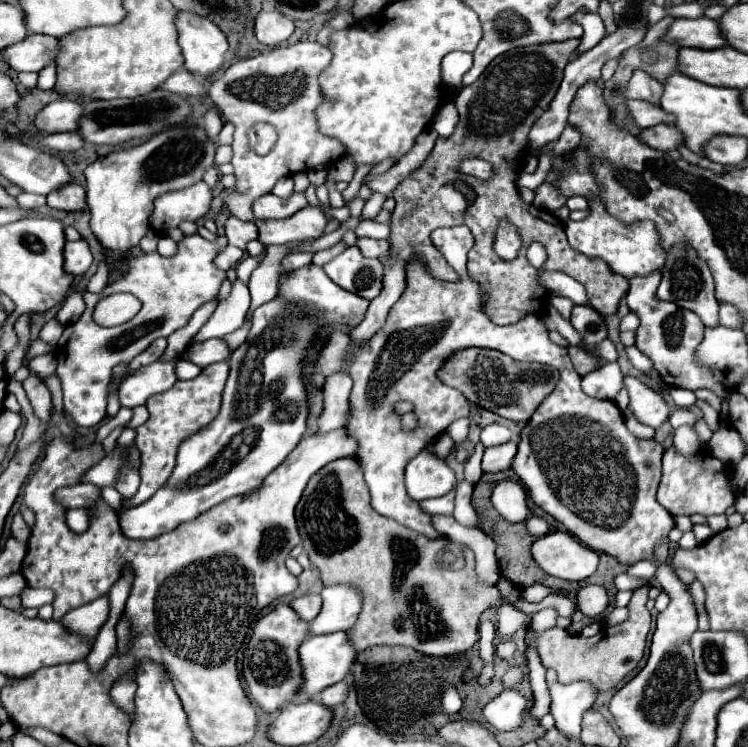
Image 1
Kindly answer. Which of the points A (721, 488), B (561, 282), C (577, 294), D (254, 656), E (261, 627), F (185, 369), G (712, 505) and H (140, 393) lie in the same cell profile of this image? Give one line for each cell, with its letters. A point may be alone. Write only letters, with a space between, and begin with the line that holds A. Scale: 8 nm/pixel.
A G
B C
D E
F
H

